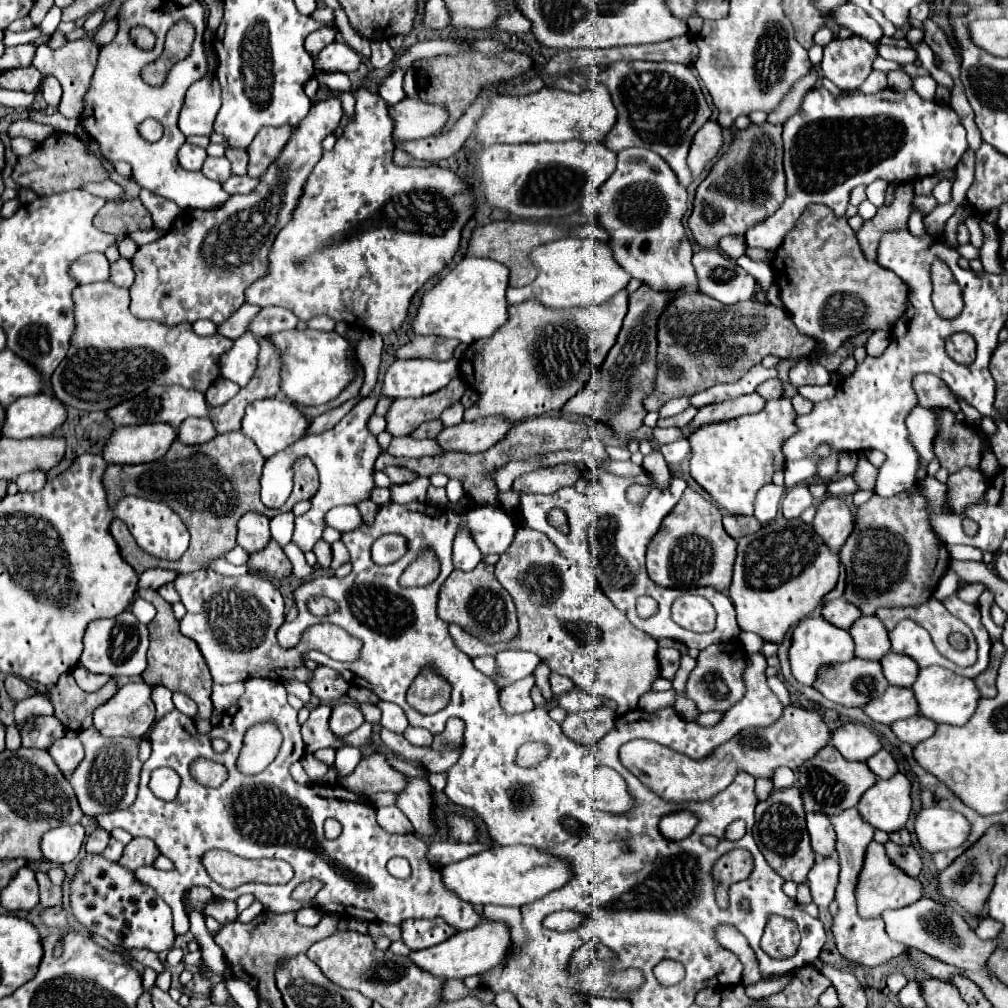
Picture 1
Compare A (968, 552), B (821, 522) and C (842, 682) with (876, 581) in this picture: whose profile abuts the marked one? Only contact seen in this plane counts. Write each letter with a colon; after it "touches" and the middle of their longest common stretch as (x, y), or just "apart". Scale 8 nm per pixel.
A: touches (948, 552)
B: touches (849, 534)
C: apart

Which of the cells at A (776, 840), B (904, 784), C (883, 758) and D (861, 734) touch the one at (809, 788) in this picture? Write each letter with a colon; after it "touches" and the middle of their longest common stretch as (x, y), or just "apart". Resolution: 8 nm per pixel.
A: touches (801, 797)
B: touches (866, 791)
C: touches (871, 771)
D: touches (843, 756)

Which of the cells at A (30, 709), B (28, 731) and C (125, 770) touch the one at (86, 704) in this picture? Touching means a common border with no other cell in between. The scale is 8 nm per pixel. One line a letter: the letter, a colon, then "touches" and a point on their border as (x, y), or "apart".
A: touches (51, 702)
B: touches (59, 721)
C: touches (85, 728)

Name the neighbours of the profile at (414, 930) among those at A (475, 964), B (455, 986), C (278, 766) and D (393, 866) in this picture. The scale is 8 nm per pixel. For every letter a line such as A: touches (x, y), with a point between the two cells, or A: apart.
A: touches (437, 944)
B: apart
C: touches (432, 919)
D: apart

